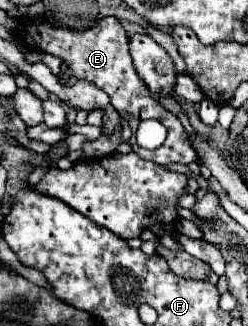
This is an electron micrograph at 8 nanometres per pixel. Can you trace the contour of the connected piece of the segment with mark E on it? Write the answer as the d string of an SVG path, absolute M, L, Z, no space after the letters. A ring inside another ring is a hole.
M113 16L103 18L93 28L87 28L87 30L81 30L81 32L77 32L77 30L57 30L45 20L21 20L19 36L29 48L35 46L41 52L55 54L55 56L63 58L65 64L75 72L75 76L79 80L89 80L89 82L97 84L101 90L105 90L111 98L111 106L119 114L123 114L123 118L129 122L129 126L133 130L131 146L141 158L151 160L155 164L173 164L173 162L191 164L191 162L197 162L197 152L193 150L193 146L187 138L187 132L185 132L183 124L179 124L179 118L175 114L171 114L169 110L165 110L153 98L153 94L149 92L145 82L139 78L139 74L133 66L133 58L129 54L127 32L123 30L123 26L117 18L113 18ZM147 118L155 118L167 128L167 140L157 150L145 150L135 140L135 132L137 132L139 122L147 120Z

